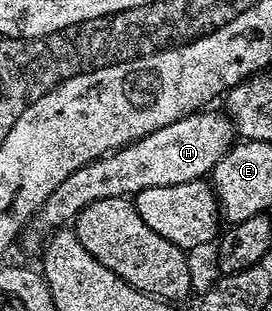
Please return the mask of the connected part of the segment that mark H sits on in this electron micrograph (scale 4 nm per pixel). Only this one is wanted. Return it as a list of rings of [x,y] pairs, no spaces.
[[[202,110],[171,122],[159,130],[149,132],[132,144],[124,144],[112,154],[106,154],[75,170],[48,196],[47,202],[38,210],[38,215],[23,232],[21,242],[29,252],[42,249],[47,235],[58,231],[91,202],[103,198],[136,196],[155,186],[182,185],[185,182],[204,179],[216,164],[229,153],[235,143],[235,125],[224,111]]]

